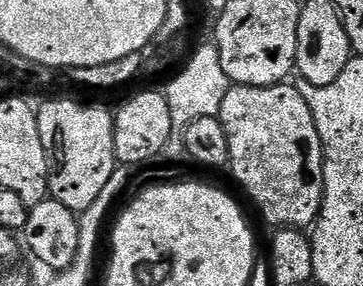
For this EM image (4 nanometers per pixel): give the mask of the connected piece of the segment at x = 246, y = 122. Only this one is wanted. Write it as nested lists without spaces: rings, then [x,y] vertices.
[[[289,82],[277,83],[275,87],[240,87],[231,86],[230,92],[224,97],[224,105],[220,112],[223,127],[230,138],[230,161],[229,170],[234,170],[234,179],[250,194],[252,202],[258,206],[258,211],[271,223],[274,229],[306,229],[317,223],[318,214],[322,208],[322,198],[324,197],[324,165],[322,164],[322,142],[320,133],[316,129],[316,121],[312,117],[312,109],[308,109],[308,101],[298,91],[297,86]]]

